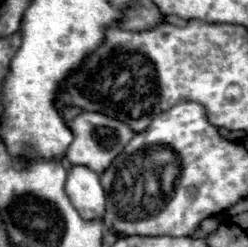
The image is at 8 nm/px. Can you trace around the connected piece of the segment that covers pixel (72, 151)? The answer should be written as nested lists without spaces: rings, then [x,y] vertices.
[[[82,112],[76,118],[72,118],[70,122],[66,122],[66,126],[70,128],[70,132],[74,136],[72,144],[66,150],[66,160],[70,164],[84,164],[98,174],[102,174],[112,164],[112,160],[124,150],[124,146],[134,136],[134,132],[124,122],[108,118],[104,114],[96,114],[96,112]]]

